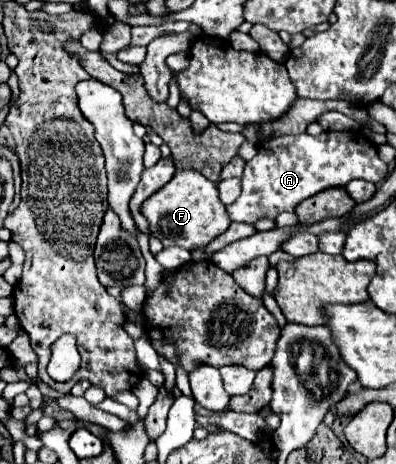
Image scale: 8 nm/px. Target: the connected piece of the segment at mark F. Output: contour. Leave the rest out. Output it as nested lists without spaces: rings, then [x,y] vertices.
[[[177,170],[175,176],[157,190],[141,206],[141,214],[147,218],[151,234],[163,242],[163,246],[181,246],[187,250],[203,248],[217,236],[221,236],[231,220],[225,206],[219,200],[217,184],[203,178],[195,170]]]

